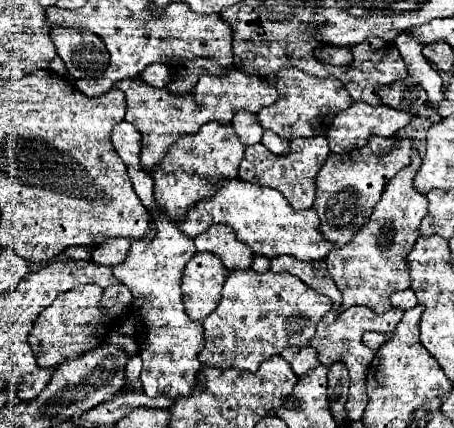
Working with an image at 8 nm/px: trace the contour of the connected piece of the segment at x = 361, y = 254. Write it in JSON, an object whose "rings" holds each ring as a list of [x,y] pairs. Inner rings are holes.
{"rings":[[[415,151],[413,163],[399,171],[385,187],[381,201],[375,205],[371,219],[367,225],[355,233],[355,237],[337,251],[331,251],[325,259],[327,271],[331,273],[335,285],[343,293],[343,309],[349,309],[353,305],[365,305],[373,309],[373,313],[387,313],[393,305],[389,297],[397,291],[409,289],[409,263],[407,255],[411,253],[419,233],[421,219],[427,215],[427,197],[419,195],[411,187],[411,179],[415,177],[415,171],[419,169],[421,157]]]}

